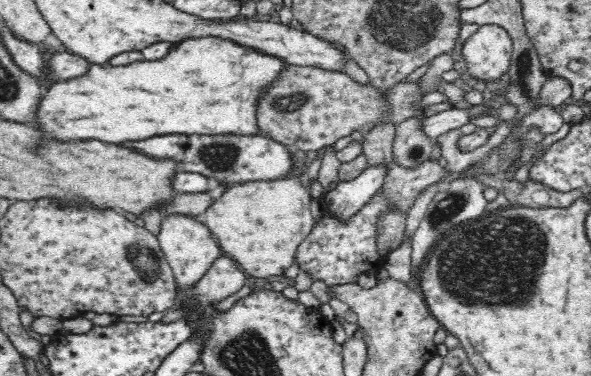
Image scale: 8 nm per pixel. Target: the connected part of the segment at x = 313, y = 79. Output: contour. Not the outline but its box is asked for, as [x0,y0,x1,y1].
[255,64,423,153]

